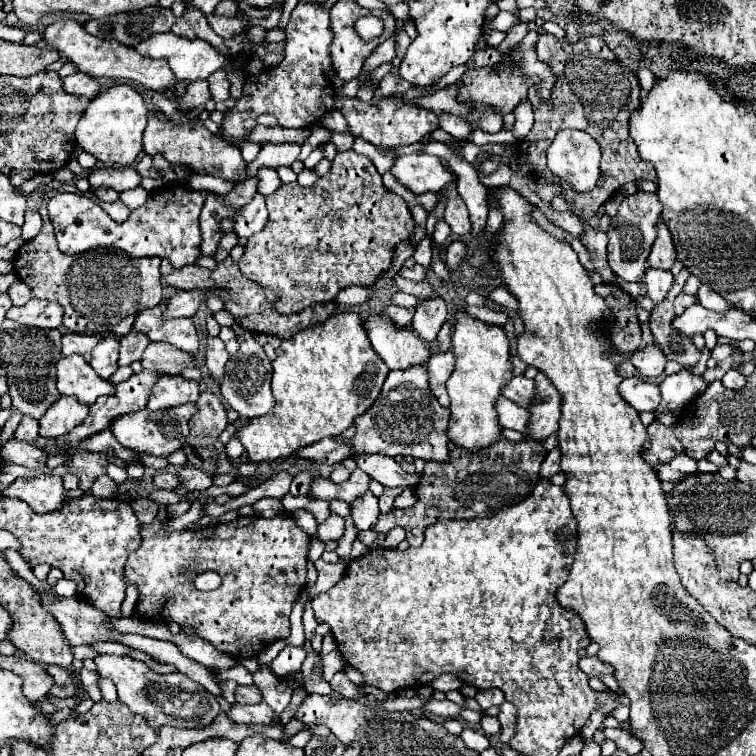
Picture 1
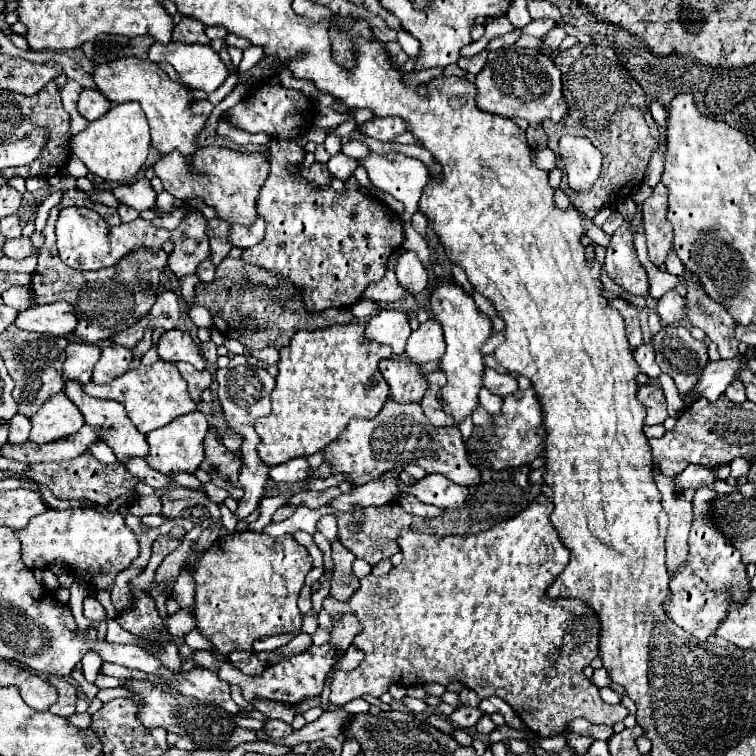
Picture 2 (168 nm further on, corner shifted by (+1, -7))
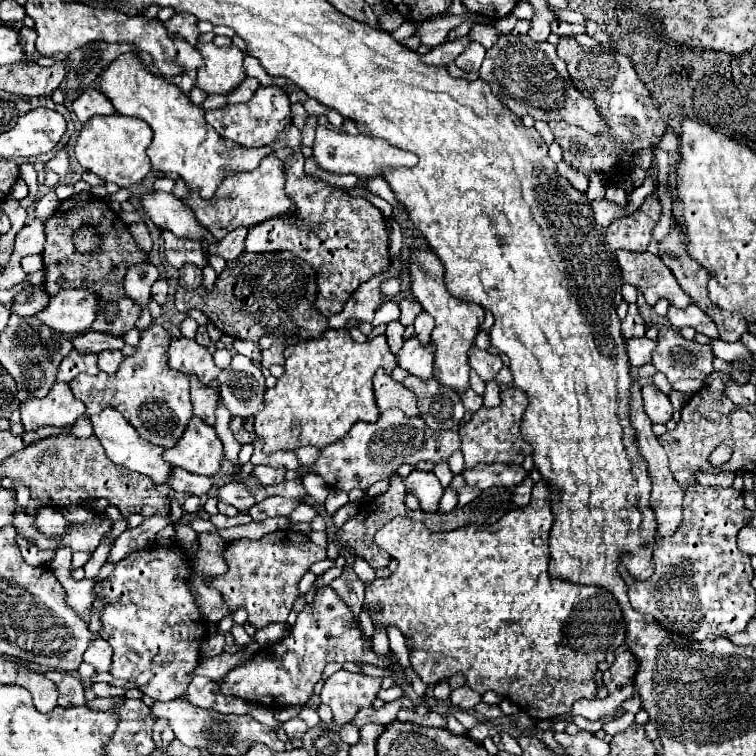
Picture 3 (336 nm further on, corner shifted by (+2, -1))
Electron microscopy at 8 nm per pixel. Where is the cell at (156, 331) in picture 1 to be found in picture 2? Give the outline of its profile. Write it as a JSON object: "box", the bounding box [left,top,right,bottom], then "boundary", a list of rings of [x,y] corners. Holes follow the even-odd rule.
{"box":[156,330,206,370],"boundary":[[[182,330],[164,332],[156,344],[156,350],[158,350],[158,356],[166,362],[182,360],[182,362],[190,362],[196,370],[206,368],[204,356],[200,354],[198,346],[194,344],[188,332],[182,332]]]}

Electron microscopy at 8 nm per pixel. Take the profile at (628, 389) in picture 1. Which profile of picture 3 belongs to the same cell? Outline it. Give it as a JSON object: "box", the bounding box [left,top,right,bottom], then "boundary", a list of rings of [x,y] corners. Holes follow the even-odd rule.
{"box":[643,384,673,424],"boundary":[[[649,384],[643,386],[643,404],[645,404],[645,412],[653,422],[665,424],[667,420],[671,420],[673,414],[673,406],[667,398],[667,394],[663,394],[657,386]]]}

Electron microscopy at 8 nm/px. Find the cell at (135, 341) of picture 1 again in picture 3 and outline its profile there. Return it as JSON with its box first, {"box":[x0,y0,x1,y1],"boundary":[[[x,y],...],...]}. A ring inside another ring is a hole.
{"box":[125,262,159,308],"boundary":[[[143,262],[137,264],[135,268],[131,268],[131,272],[127,272],[127,280],[125,280],[125,292],[133,296],[133,300],[147,308],[149,298],[151,298],[151,284],[159,278],[157,268],[151,262]]]}

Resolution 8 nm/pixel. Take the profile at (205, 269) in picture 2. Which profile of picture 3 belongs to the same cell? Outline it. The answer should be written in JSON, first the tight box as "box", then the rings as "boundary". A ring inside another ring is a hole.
{"box":[179,264,201,290],"boundary":[[[185,264],[181,270],[179,270],[179,286],[181,288],[187,288],[187,290],[197,290],[201,286],[201,270],[195,266],[195,264]]]}

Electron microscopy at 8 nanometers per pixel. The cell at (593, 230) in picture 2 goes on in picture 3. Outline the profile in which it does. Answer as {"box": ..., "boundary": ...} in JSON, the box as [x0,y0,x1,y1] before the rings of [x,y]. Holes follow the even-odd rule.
{"box":[607,196,661,252],"boundary":[[[647,196],[641,208],[627,216],[627,220],[617,220],[607,230],[607,242],[611,250],[631,250],[631,252],[645,252],[651,240],[653,226],[661,216],[659,200]]]}

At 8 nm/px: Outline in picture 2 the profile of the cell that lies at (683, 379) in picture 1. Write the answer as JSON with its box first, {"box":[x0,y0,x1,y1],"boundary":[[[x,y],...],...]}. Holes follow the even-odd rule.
{"box":[682,360,740,406],"boundary":[[[718,360],[708,362],[698,378],[698,382],[692,386],[688,394],[682,394],[684,406],[692,404],[698,398],[706,398],[708,402],[714,402],[732,380],[736,380],[736,372],[740,368],[738,360]]]}

